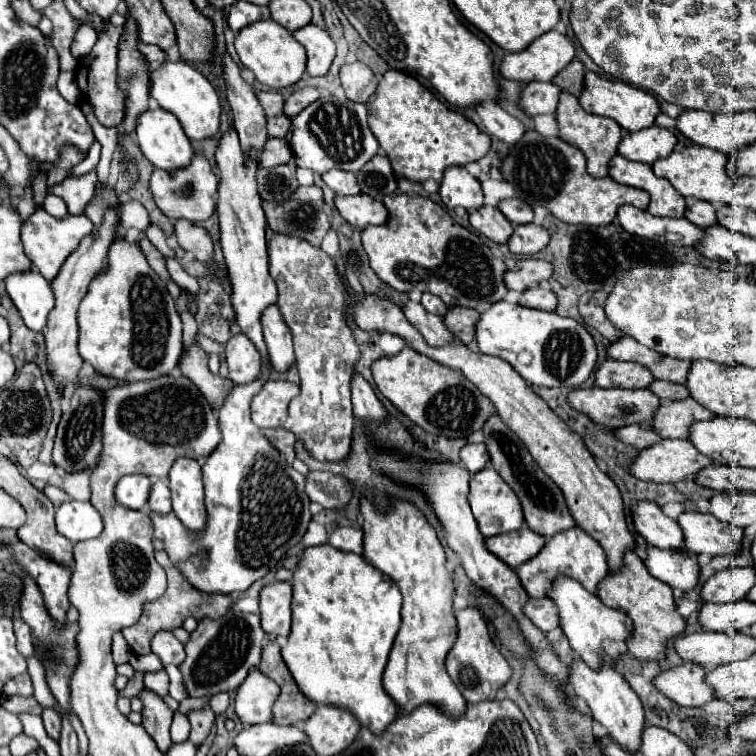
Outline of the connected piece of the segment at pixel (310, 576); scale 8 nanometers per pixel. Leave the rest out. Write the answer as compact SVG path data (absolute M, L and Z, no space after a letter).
M324 543L304 551L298 567L294 569L292 589L292 631L288 645L282 649L282 657L298 689L314 703L332 705L338 709L344 707L358 719L362 727L370 729L370 733L384 733L386 725L396 721L400 715L394 699L384 693L382 687L382 673L388 653L402 621L402 595L398 585L382 571L374 569L362 555L338 551Z

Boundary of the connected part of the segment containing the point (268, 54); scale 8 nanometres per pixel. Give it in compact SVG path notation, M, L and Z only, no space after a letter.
M272 19L258 21L248 25L236 35L236 51L244 67L248 67L254 77L268 85L270 89L284 89L294 85L302 73L306 71L306 51L304 47L292 37L290 31L286 31L282 25L274 23Z

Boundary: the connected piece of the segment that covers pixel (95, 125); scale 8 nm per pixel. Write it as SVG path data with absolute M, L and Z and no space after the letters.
M84 101L79 103L79 106L89 122L95 138L100 142L101 155L99 163L96 166L98 177L97 185L105 185L108 182L110 166L114 158L115 151L118 150L118 137L120 134L119 127L104 127L101 125L93 115L92 106Z

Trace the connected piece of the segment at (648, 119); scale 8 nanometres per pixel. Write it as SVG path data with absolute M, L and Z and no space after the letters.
M586 71L584 91L580 95L580 105L588 113L614 119L626 131L642 131L646 127L652 127L656 115L660 113L660 105L658 105L656 97L650 95L648 91L632 87L628 83L622 83L622 81L612 81L612 79L600 77L600 75L592 73L592 71Z

